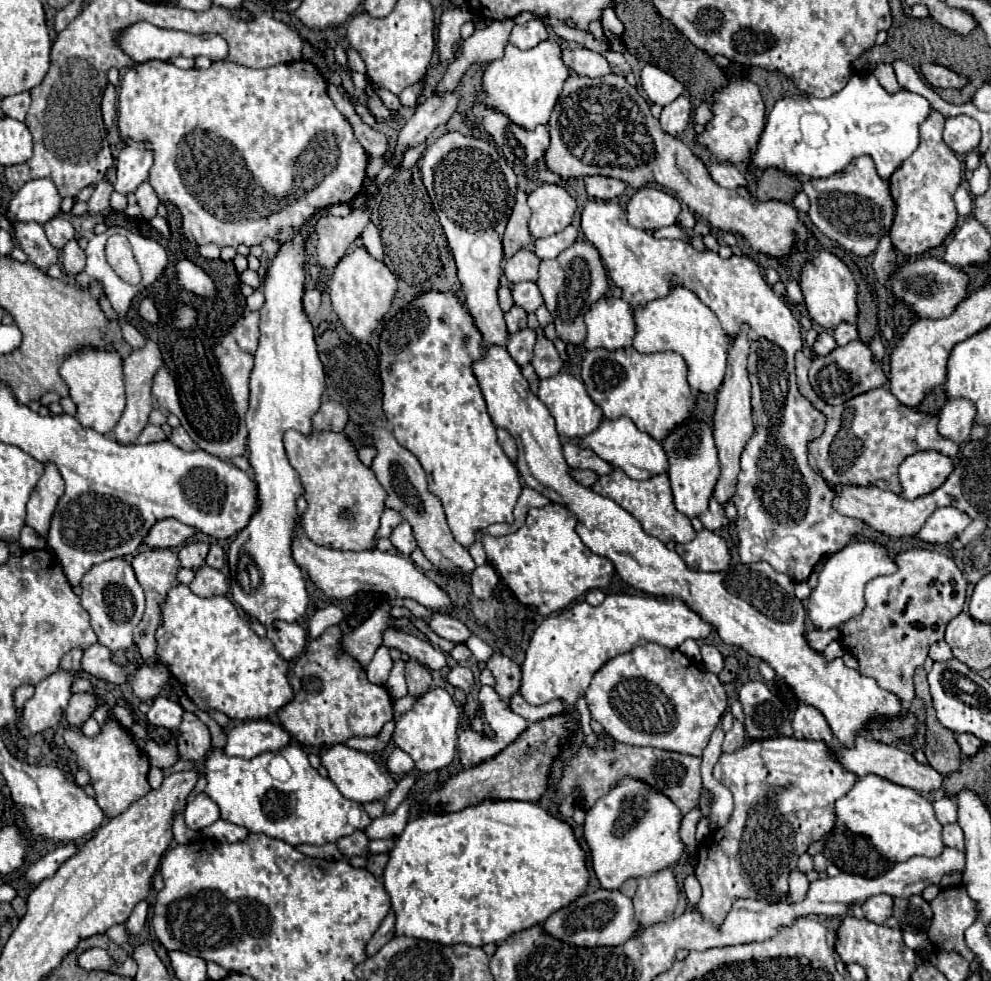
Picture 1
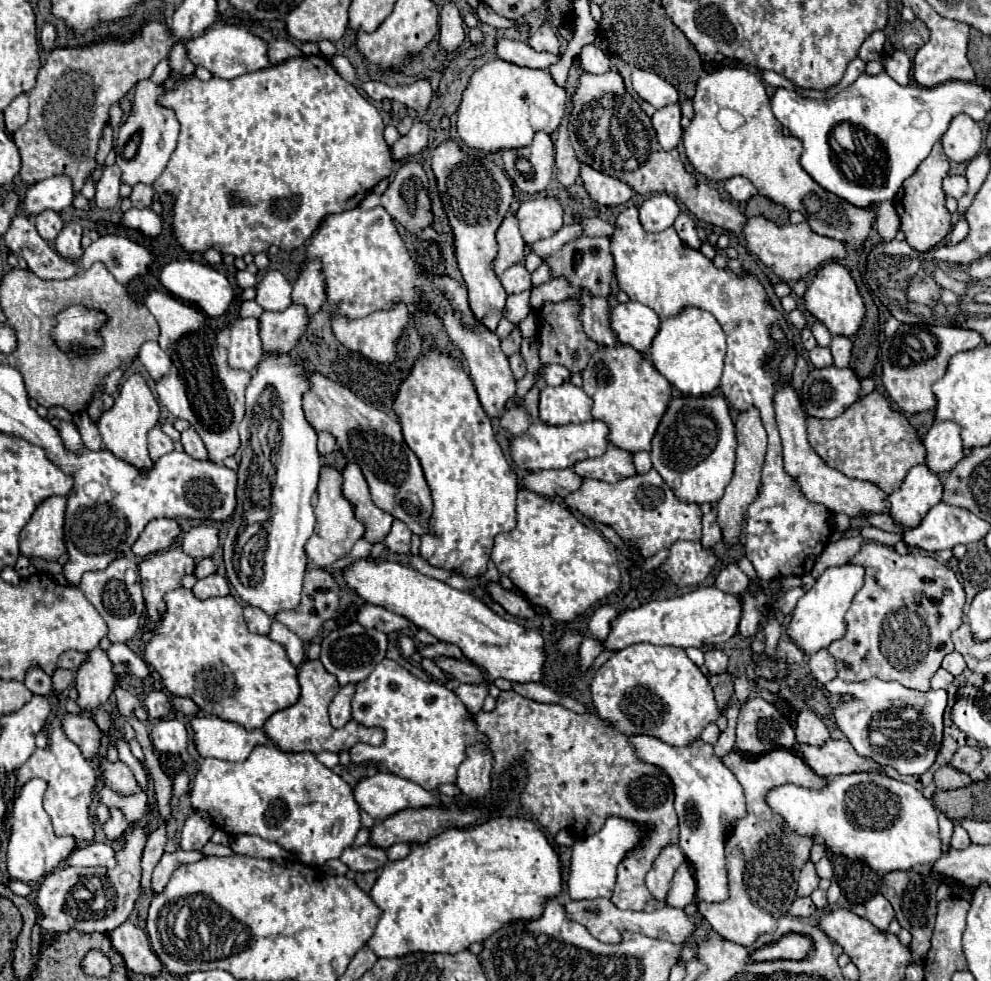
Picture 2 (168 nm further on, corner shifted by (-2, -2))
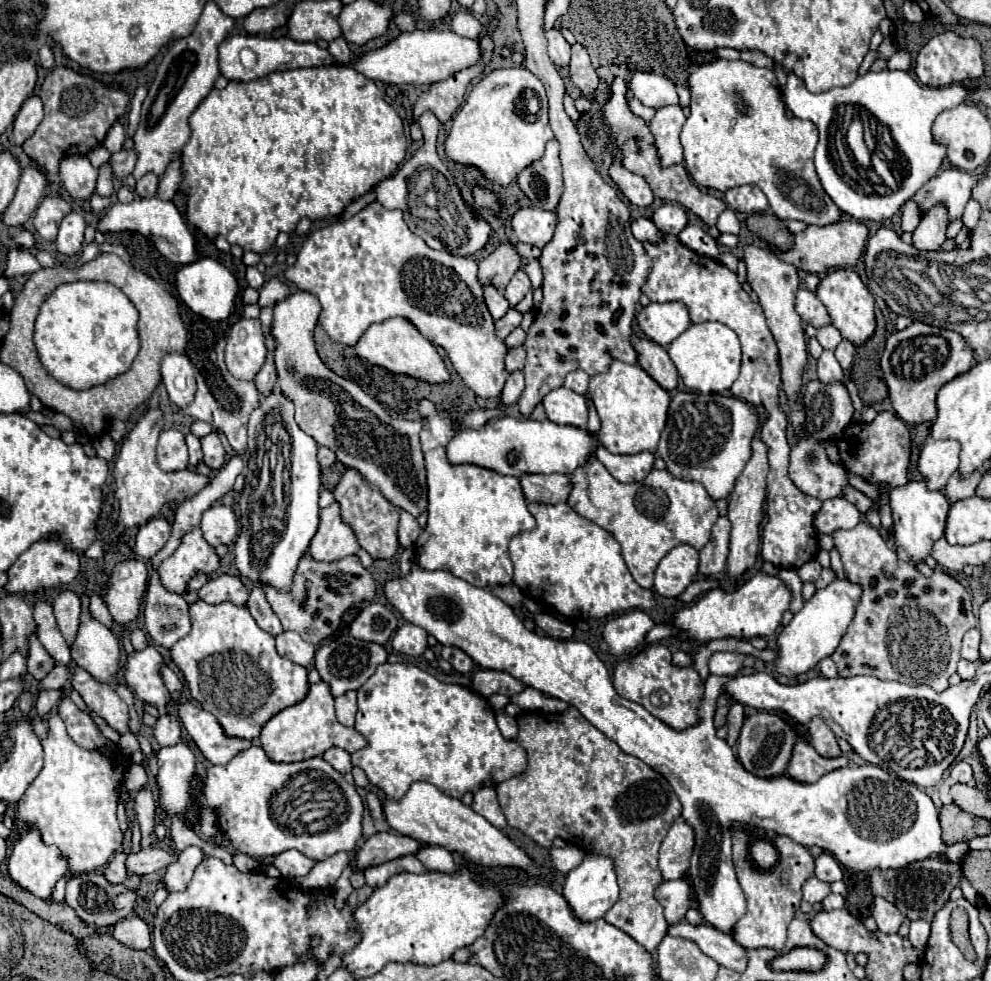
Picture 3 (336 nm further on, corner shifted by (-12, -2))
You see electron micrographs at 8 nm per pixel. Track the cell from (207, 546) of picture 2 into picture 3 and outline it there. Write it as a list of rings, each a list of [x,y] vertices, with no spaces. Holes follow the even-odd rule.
[[[211,507],[203,513],[201,531],[211,547],[231,545],[237,539],[237,517],[229,507]]]

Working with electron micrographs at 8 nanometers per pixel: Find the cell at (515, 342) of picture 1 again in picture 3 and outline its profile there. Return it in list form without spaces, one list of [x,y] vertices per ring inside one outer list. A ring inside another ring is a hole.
[[[513,371],[511,377],[507,379],[505,387],[503,387],[501,401],[505,405],[515,405],[519,401],[519,397],[521,397],[523,389],[525,389],[525,375],[523,375],[523,371]]]

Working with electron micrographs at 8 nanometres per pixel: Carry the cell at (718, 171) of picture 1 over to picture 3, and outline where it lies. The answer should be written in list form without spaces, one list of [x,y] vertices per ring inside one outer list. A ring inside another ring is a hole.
[[[757,185],[733,187],[725,193],[725,201],[729,207],[741,213],[761,213],[769,207],[765,193]]]

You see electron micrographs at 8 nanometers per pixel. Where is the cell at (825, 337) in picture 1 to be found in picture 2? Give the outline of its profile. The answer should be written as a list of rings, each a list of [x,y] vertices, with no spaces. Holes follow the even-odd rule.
[[[815,347],[815,349],[811,349],[811,351],[809,351],[809,359],[811,359],[813,367],[817,367],[817,369],[823,369],[823,367],[833,365],[833,361],[831,361],[831,351],[829,351],[827,347]]]

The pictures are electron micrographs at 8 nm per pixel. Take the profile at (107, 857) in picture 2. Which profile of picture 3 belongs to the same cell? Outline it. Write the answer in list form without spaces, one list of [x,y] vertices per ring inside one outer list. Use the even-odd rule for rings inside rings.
[[[147,847],[141,849],[139,853],[129,853],[125,859],[127,865],[127,875],[147,875],[147,873],[155,873],[161,867],[167,867],[169,863],[173,863],[177,859],[175,851],[165,851],[159,847]]]

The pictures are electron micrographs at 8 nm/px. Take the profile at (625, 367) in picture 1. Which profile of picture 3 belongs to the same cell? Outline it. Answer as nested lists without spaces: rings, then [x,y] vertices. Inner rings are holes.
[[[613,361],[609,371],[593,375],[589,381],[589,395],[601,419],[599,443],[611,453],[633,455],[633,453],[657,453],[657,441],[667,421],[667,409],[671,395],[667,389],[657,385],[645,369],[623,361]]]

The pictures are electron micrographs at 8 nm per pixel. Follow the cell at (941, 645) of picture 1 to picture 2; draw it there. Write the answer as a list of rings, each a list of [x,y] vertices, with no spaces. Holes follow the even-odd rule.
[[[953,651],[953,653],[949,653],[945,659],[943,659],[943,665],[941,665],[943,669],[947,669],[951,675],[961,675],[963,671],[965,671],[965,659],[957,653],[957,651]]]

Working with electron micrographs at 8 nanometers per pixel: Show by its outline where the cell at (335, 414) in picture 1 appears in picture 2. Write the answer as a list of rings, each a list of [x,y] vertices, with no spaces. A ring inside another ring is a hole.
[[[319,433],[319,441],[317,441],[317,449],[321,455],[327,455],[335,449],[335,439],[329,433]]]

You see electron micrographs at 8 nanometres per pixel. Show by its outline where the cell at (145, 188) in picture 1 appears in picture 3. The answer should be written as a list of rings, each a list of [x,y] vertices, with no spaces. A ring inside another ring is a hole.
[[[147,173],[137,181],[135,191],[139,197],[153,197],[157,193],[157,185],[159,185],[159,177],[153,173]]]

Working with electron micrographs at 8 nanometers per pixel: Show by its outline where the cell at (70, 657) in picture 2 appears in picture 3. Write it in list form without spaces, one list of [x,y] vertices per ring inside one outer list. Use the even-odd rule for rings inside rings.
[[[57,665],[43,681],[39,681],[39,689],[61,689],[67,679],[71,677],[71,671],[69,671],[69,665]]]

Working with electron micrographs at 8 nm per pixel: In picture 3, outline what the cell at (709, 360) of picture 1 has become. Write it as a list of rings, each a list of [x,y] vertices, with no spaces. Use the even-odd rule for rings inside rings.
[[[719,321],[689,325],[687,331],[683,331],[677,339],[671,341],[671,345],[667,347],[667,353],[675,363],[683,383],[693,391],[721,393],[729,389],[739,375],[739,365],[741,365],[739,337],[737,333],[733,333],[733,329],[729,329]]]

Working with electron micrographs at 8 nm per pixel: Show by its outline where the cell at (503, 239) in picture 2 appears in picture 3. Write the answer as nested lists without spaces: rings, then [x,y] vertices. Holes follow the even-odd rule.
[[[505,241],[479,263],[479,281],[483,285],[491,283],[503,291],[511,281],[513,273],[519,269],[519,265],[521,265],[521,255],[517,253],[511,241]]]

